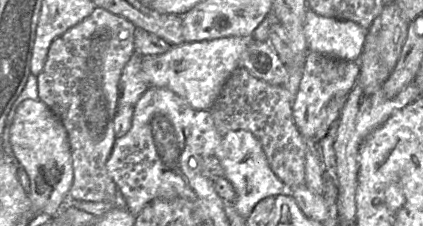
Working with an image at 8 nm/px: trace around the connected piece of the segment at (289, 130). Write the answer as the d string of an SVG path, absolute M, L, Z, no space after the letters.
M237 68L209 111L220 134L236 130L251 132L260 142L270 168L288 188L306 185L308 142L294 122L293 97L283 86L269 84L247 70Z

